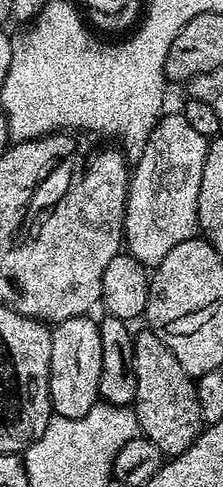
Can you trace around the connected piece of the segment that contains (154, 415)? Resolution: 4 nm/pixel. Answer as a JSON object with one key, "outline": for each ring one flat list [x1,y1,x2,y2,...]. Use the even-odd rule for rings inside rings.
{"outline":[[151,330,137,331,134,342,134,374,138,378,138,390,134,411,144,439,154,442,158,450,168,458,182,454,197,440,205,427,202,406,198,406,196,380,182,370,178,358]]}

